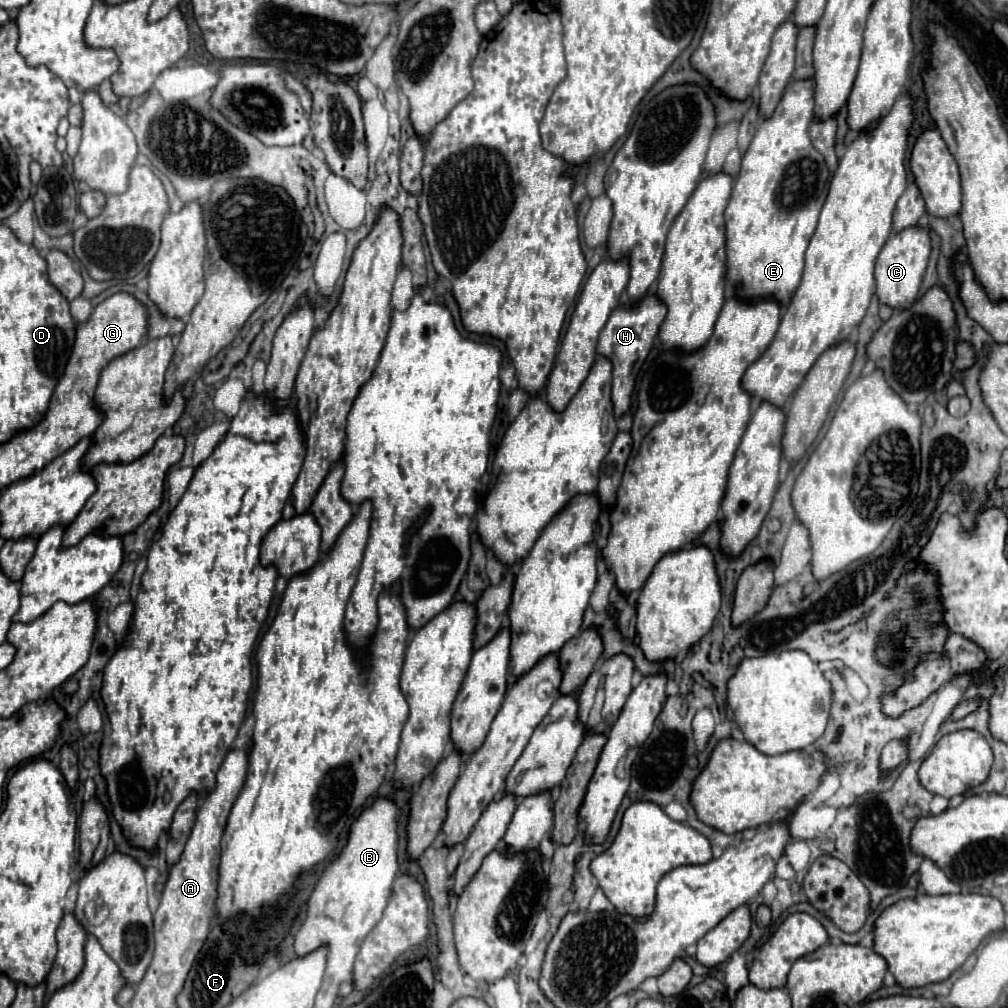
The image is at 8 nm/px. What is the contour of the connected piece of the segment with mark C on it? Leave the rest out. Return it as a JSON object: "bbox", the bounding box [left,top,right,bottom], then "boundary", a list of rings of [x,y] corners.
{"bbox":[874,226,930,310],"boundary":[[[916,226],[906,228],[902,232],[892,232],[890,238],[886,240],[884,248],[878,254],[876,268],[874,268],[874,278],[876,278],[876,296],[880,304],[886,304],[890,308],[900,308],[906,310],[914,304],[922,276],[926,272],[930,256],[930,236],[926,230],[918,230]]]}

